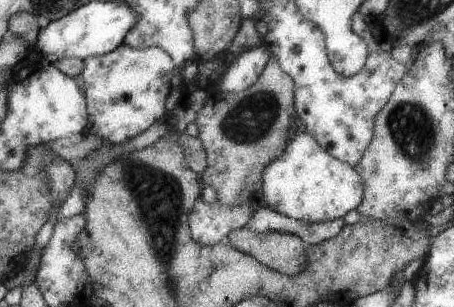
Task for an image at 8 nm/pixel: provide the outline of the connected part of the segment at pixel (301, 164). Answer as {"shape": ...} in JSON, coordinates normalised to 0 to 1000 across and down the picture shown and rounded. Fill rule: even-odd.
{"shape":[[[665,427],[654,430],[645,456],[628,479],[626,495],[581,547],[575,593],[579,622],[570,651],[584,671],[637,710],[667,713],[674,726],[700,726],[753,707],[762,691],[784,681],[802,645],[800,586],[784,550],[733,515],[722,492],[705,479],[687,436]]]}

